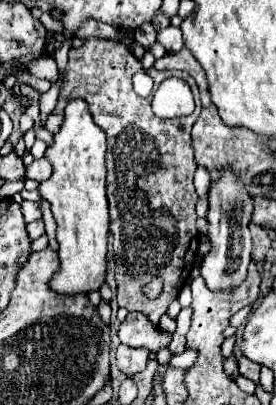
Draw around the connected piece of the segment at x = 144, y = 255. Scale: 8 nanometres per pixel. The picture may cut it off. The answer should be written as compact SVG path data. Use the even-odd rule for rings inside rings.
M89 36L83 40L79 48L69 50L69 70L65 72L65 86L61 88L61 92L69 90L69 100L83 98L91 110L91 116L95 118L95 124L107 136L107 200L109 200L109 212L111 212L111 234L113 234L113 252L115 252L115 268L117 268L117 274L115 274L117 304L121 308L127 308L129 312L147 314L147 318L151 318L151 322L157 324L159 318L167 312L169 304L179 296L181 288L185 286L197 256L197 246L199 246L199 232L195 228L197 192L193 186L193 172L197 164L193 160L193 150L191 150L191 126L201 112L201 104L199 104L197 84L187 72L181 72L181 70L159 72L155 68L149 68L149 76L155 78L155 86L159 86L165 78L177 76L191 86L191 92L197 102L197 108L189 116L173 118L173 120L155 116L151 110L153 96L141 98L133 92L131 78L137 70L141 70L141 62L131 54L131 50L123 42ZM155 276L161 276L165 286L163 286L163 294L157 300L149 300L141 292L141 286L151 282Z

